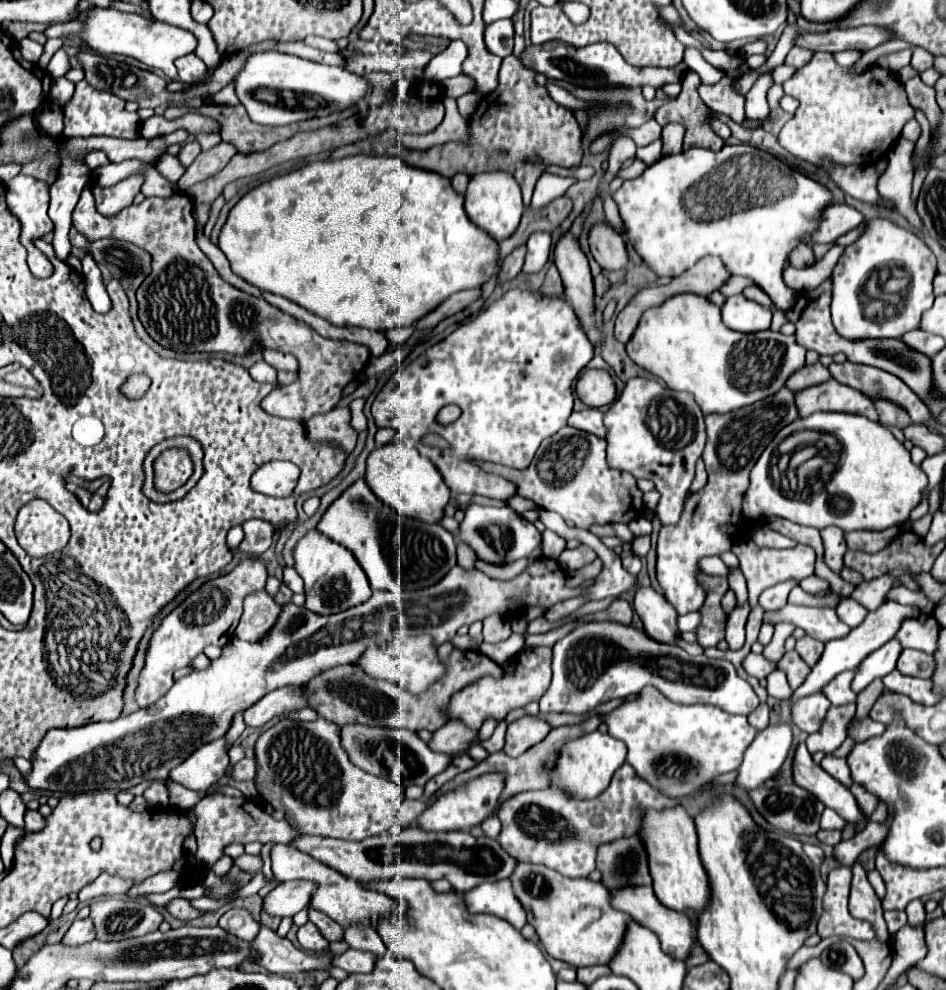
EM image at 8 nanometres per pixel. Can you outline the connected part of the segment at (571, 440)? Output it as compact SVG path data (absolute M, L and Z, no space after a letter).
M571 426L561 428L551 438L543 440L531 466L525 470L513 470L505 466L487 464L487 470L501 474L517 486L517 494L531 498L543 510L551 510L563 516L565 522L577 528L589 528L589 524L611 524L631 520L643 514L643 494L635 484L635 478L625 470L615 470L605 458L607 442L593 434L575 430Z

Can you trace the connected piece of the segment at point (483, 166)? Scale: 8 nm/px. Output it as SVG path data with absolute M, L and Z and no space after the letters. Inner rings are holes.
M507 56L503 60L503 70L499 74L499 86L493 94L488 95L479 102L477 110L471 116L469 122L471 128L471 140L463 148L457 148L457 144L445 144L439 148L429 150L407 150L399 144L398 133L390 130L383 134L373 136L367 142L357 142L345 148L339 148L339 158L367 152L365 146L371 142L373 154L401 156L411 166L439 172L447 178L465 172L469 176L481 174L481 172L507 172L515 176L517 184L523 192L523 202L529 206L533 188L543 172L543 166L531 166L523 158L527 156L541 156L545 164L557 164L563 168L579 166L583 150L581 150L581 126L575 120L573 112L569 108L559 106L551 100L545 86L535 84L535 72L521 66L517 56ZM501 150L507 150L503 156ZM525 162L525 164L523 164Z

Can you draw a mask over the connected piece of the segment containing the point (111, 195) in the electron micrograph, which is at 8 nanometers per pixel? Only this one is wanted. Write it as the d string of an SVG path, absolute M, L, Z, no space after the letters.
M131 176L129 180L123 180L115 186L109 186L109 188L103 188L99 184L91 184L97 212L105 214L105 216L112 216L123 208L131 206L135 196L139 194L141 184L143 184L141 176Z

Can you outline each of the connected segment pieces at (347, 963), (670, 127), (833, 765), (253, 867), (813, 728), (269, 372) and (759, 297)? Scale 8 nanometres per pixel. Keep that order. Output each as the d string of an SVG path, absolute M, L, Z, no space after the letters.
M349 948L349 950L333 956L333 964L347 972L371 972L375 966L375 960L377 958L373 954L367 954L367 952L355 950L355 948Z
M671 122L667 126L663 126L663 154L677 154L681 152L681 142L683 142L683 134L685 134L685 128L683 124L679 122Z
M827 754L821 760L821 768L831 774L833 778L839 778L839 782L843 782L845 786L851 786L851 774L849 766L845 758L837 758L833 754Z
M243 854L239 858L235 858L235 864L241 866L241 870L247 870L247 872L253 872L257 874L263 866L263 858L261 856L249 856L249 854Z
M811 694L803 700L799 700L795 706L791 706L791 718L795 718L795 726L799 726L805 732L817 732L823 726L825 714L829 710L831 702L825 694Z
M257 362L253 368L249 368L251 376L259 382L269 382L269 384L275 384L277 382L277 370L273 366L269 366L267 362Z
M749 286L749 288L745 288L745 290L743 290L743 296L749 298L749 300L755 300L755 302L761 304L761 306L769 306L769 304L771 304L771 298L769 298L759 286Z

